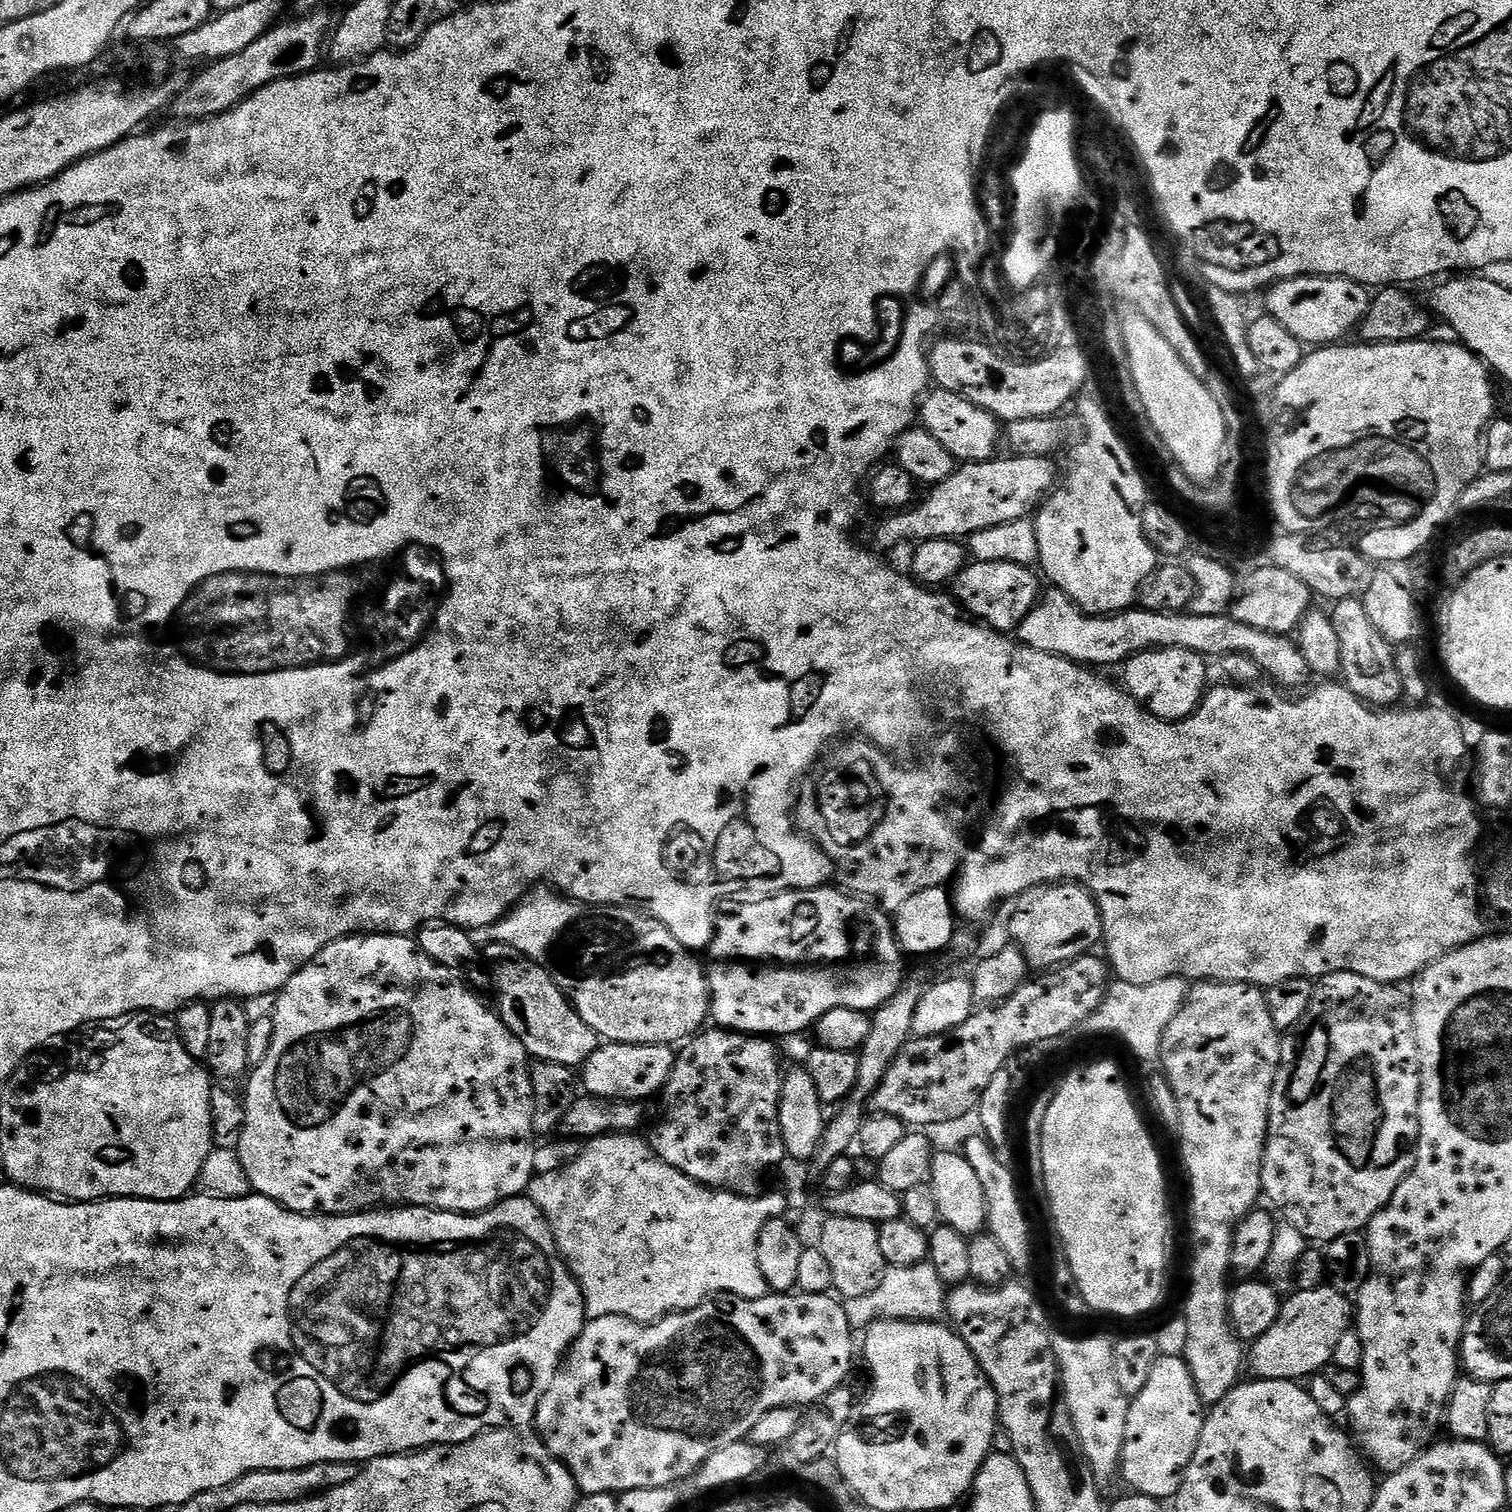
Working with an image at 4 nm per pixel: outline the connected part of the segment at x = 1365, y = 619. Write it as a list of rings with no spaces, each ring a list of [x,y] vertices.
[[[1363,599],[1335,601],[1331,605],[1330,615],[1334,631],[1338,633],[1338,646],[1342,649],[1340,672],[1343,683],[1358,699],[1377,710],[1387,710],[1399,705],[1404,692],[1396,665],[1396,652],[1393,645],[1382,638],[1382,634],[1378,634],[1378,626],[1370,622],[1370,614],[1366,614]]]

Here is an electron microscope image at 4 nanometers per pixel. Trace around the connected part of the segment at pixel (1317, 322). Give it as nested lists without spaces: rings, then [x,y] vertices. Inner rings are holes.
[[[1299,276],[1281,280],[1271,285],[1266,295],[1267,315],[1282,322],[1305,346],[1332,346],[1343,341],[1347,332],[1355,333],[1359,329],[1370,303],[1369,289],[1344,276]]]

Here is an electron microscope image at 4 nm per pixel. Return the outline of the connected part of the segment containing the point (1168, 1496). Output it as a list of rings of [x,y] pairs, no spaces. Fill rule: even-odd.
[[[1161,1355],[1160,1359],[1154,1362],[1154,1370],[1150,1370],[1146,1386],[1137,1396],[1131,1397],[1128,1405],[1126,1438],[1122,1446],[1119,1475],[1124,1476],[1133,1493],[1161,1502],[1168,1502],[1176,1497],[1184,1480],[1184,1472],[1190,1466],[1190,1458],[1194,1458],[1194,1450],[1198,1450],[1198,1438],[1202,1434],[1205,1415],[1206,1406],[1200,1400],[1192,1372],[1183,1355]]]

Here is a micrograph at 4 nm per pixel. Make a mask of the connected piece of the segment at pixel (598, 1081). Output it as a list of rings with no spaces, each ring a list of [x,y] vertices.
[[[601,1043],[586,1058],[579,1069],[578,1080],[583,1091],[590,1096],[607,1100],[635,1100],[648,1102],[652,1095],[663,1093],[666,1082],[674,1070],[676,1052],[667,1044],[614,1044]]]

